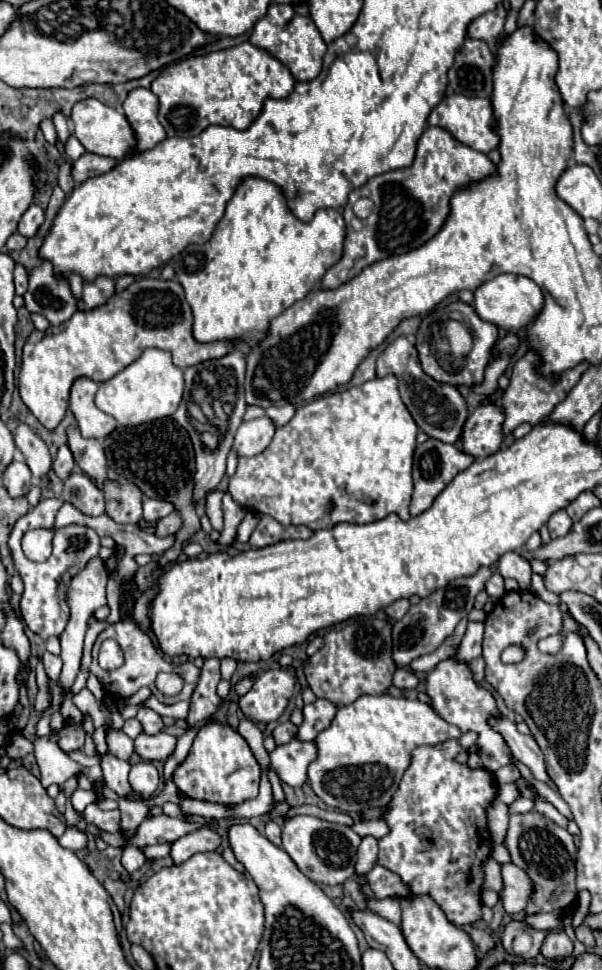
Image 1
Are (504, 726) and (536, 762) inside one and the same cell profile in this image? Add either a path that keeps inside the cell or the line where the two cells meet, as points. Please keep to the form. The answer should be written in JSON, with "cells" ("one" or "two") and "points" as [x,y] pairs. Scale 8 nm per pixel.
{"cells":"one","points":[[520,744]]}

